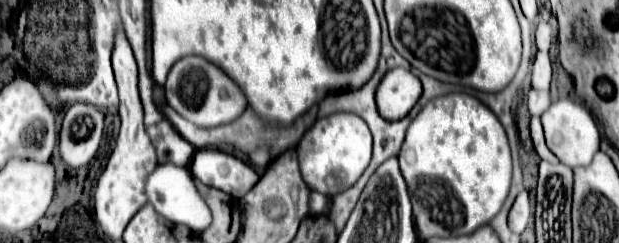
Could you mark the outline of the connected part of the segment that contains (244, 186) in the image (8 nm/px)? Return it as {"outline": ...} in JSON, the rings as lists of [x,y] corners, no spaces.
{"outline":[[[211,149],[195,153],[191,161],[191,175],[203,185],[225,191],[235,199],[241,199],[241,195],[253,189],[259,179],[259,175],[241,159]]]}

